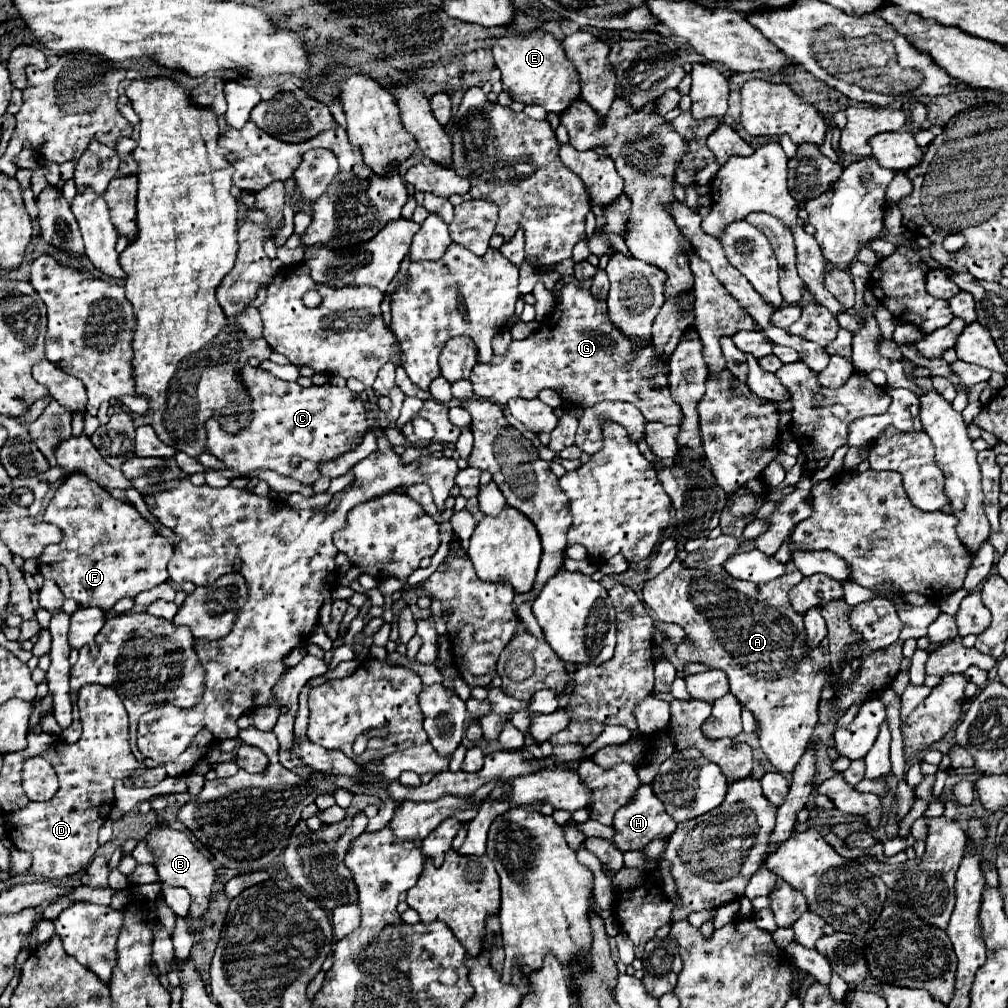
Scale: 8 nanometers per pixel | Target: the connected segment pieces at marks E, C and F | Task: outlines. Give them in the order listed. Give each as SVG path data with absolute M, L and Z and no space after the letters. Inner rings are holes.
M537 29L529 37L501 37L495 39L493 45L495 65L501 71L503 91L511 95L513 101L521 101L525 105L541 105L549 113L561 115L571 101L581 99L579 75L575 67L565 57L561 41L549 35L543 29Z
M247 365L241 375L253 401L253 421L237 435L225 433L219 427L217 415L205 425L209 453L225 461L233 471L247 475L249 471L271 469L283 477L293 477L305 485L313 485L321 475L317 465L351 451L351 445L367 431L365 407L359 395L347 387L341 389L331 383L301 387L299 383L277 379L269 371L251 365ZM293 455L301 457L299 467L289 465Z
M73 473L63 481L63 485L55 491L51 503L47 505L43 521L63 529L63 541L45 547L39 559L39 573L45 579L53 579L65 597L79 601L83 607L99 607L109 611L119 599L135 597L141 591L153 589L169 581L167 563L173 555L171 541L157 535L153 525L147 523L133 505L113 499L103 487L93 483L87 475Z

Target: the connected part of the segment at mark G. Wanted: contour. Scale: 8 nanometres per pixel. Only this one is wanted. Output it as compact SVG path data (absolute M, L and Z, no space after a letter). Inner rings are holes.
M577 285L561 289L561 299L541 329L523 341L511 341L505 355L493 355L489 363L477 363L469 379L475 397L499 405L505 405L513 397L535 399L541 389L553 389L561 399L583 409L605 399L619 399L633 403L647 421L679 425L683 419L681 409L671 399L665 367L653 355L653 347L645 341L641 341L641 347L637 347L637 341L631 343L611 325L605 301L595 299L587 289L579 289ZM629 355L635 355L635 361L625 367L625 357ZM519 361L521 369L515 371L513 363Z

